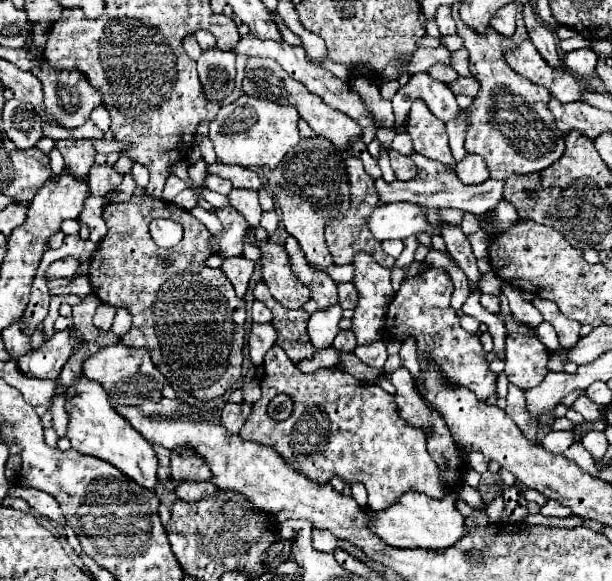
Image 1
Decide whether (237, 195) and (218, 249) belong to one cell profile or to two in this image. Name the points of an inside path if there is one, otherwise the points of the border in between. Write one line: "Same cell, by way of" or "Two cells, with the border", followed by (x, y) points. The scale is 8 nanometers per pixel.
Two cells, with the border (229, 205), (231, 205), (233, 209), (236, 209), (244, 217), (244, 222), (247, 222), (248, 228)

